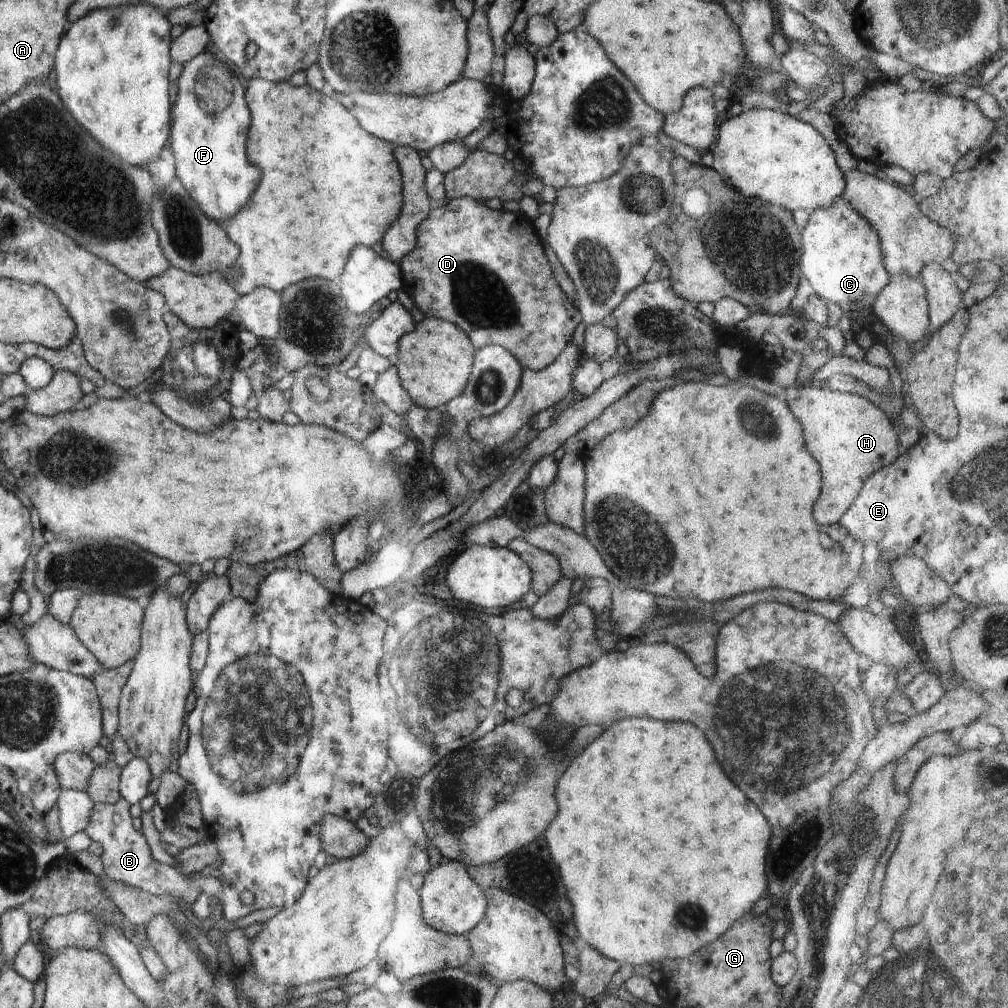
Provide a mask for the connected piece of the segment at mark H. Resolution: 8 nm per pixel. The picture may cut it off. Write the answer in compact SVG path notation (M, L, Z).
M819 383L790 385L784 400L802 422L804 444L822 468L824 488L814 504L814 520L820 526L839 523L868 476L892 464L902 452L897 429L886 412L864 396L833 391Z

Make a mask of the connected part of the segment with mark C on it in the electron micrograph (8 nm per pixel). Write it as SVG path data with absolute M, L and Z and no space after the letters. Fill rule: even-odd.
M842 196L828 208L811 211L805 226L801 230L804 252L801 271L810 282L812 292L825 301L838 304L843 312L860 312L862 306L871 306L891 279L884 270L884 255L876 230Z

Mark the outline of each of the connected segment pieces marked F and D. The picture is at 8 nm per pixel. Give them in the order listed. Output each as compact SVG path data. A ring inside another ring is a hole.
M200 52L183 66L177 84L177 100L171 109L170 150L176 158L176 176L190 198L210 220L226 222L244 208L260 180L260 168L250 164L244 150L246 132L250 126L250 112L244 102L244 90L238 76L234 76L234 68L210 52Z
M458 197L430 210L417 228L416 248L408 252L399 265L403 289L425 317L440 318L454 323L464 334L470 332L476 350L500 344L516 357L523 369L538 371L550 366L572 342L574 330L581 321L580 311L562 292L548 262L534 223L524 213L494 210L473 198Z

